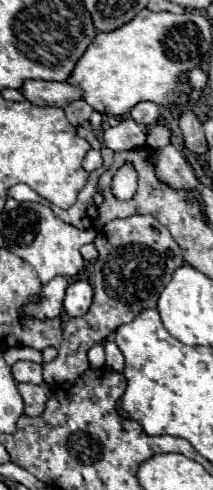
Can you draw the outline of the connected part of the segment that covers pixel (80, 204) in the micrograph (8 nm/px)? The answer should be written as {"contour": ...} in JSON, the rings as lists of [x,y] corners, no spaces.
{"contour":[[[104,145],[100,149],[100,153],[102,153],[102,165],[88,175],[88,181],[86,181],[84,189],[78,193],[78,199],[76,199],[76,203],[70,209],[60,209],[60,207],[52,205],[52,203],[48,203],[48,207],[54,211],[54,215],[58,219],[62,219],[64,223],[74,225],[78,229],[94,227],[94,221],[98,217],[96,207],[92,203],[92,195],[98,191],[98,177],[108,169],[108,165],[112,163],[112,157],[114,157],[114,153],[108,147],[104,147]]]}

